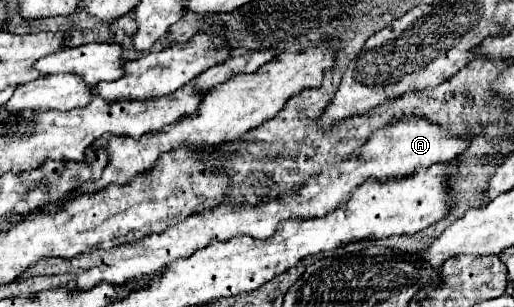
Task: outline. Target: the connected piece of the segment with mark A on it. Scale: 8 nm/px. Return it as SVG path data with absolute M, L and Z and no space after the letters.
M407 119L407 121L397 121L397 123L409 123L409 127L405 125L405 131L397 131L399 135L387 135L385 129L373 133L367 141L367 145L363 145L359 151L355 151L349 159L345 159L341 165L335 167L327 167L323 169L317 177L311 177L307 185L303 185L299 191L287 191L283 195L279 195L277 199L269 199L267 203L261 203L257 207L231 207L231 205L219 205L213 209L204 210L195 213L165 229L161 233L152 233L135 241L133 243L125 243L119 247L113 247L110 250L97 249L89 253L81 253L73 259L43 259L41 263L29 267L29 271L25 271L25 277L33 277L33 275L57 275L57 273L75 273L77 279L75 283L69 283L69 289L87 289L93 287L95 283L107 281L113 285L121 285L129 279L139 279L143 275L149 275L153 271L163 269L165 265L177 261L177 259L187 259L189 255L193 255L193 251L203 249L211 243L217 241L229 241L233 237L241 237L241 235L249 235L255 239L265 239L269 235L273 235L277 221L287 221L287 219L311 219L311 217L321 217L329 211L333 211L335 207L347 203L351 191L359 185L363 185L369 179L377 179L377 181L385 181L389 177L403 177L413 173L415 169L429 169L435 163L447 163L457 159L471 143L473 135L455 135L445 131L439 125L433 125L427 119Z

